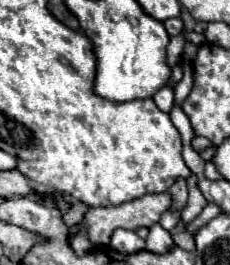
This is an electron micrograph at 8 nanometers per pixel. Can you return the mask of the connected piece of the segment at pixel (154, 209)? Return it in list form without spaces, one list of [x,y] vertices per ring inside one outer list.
[[[170,192],[146,194],[132,202],[124,202],[122,206],[90,208],[82,224],[70,228],[70,234],[74,234],[80,226],[86,226],[88,238],[94,246],[108,246],[110,236],[116,228],[124,228],[124,230],[136,230],[140,226],[150,228],[170,208],[172,208]]]

